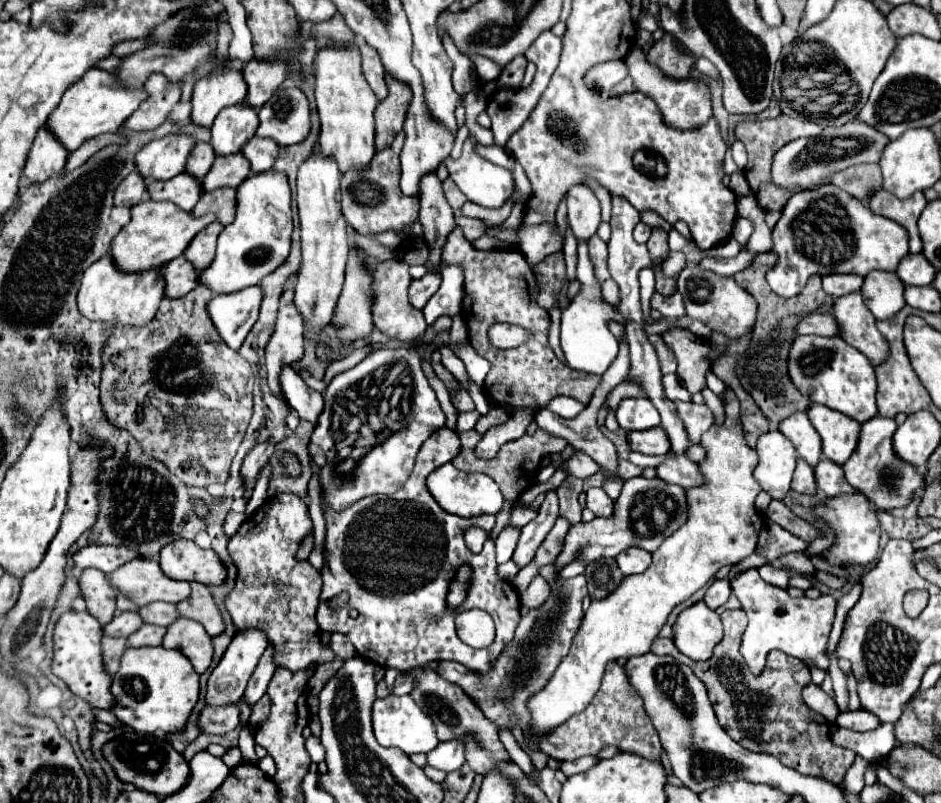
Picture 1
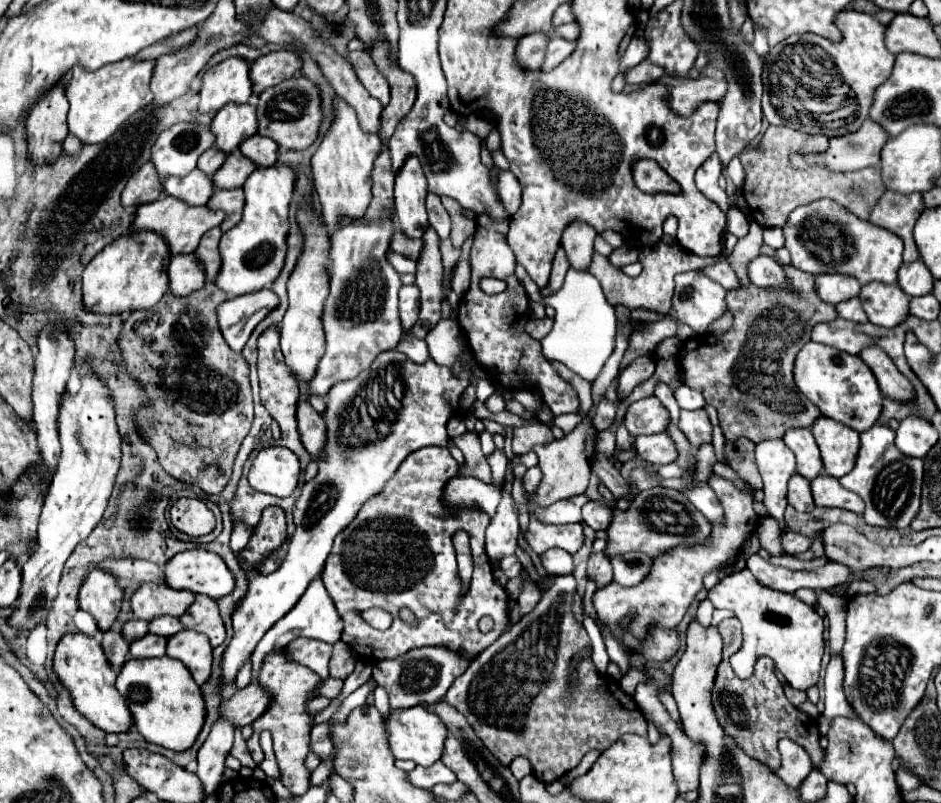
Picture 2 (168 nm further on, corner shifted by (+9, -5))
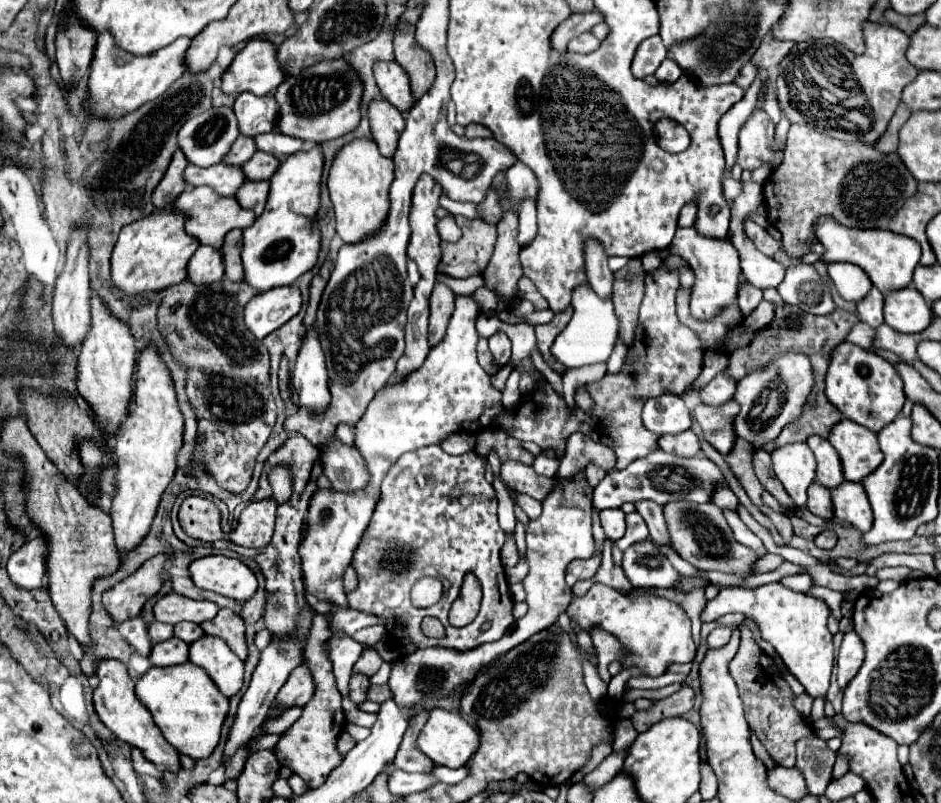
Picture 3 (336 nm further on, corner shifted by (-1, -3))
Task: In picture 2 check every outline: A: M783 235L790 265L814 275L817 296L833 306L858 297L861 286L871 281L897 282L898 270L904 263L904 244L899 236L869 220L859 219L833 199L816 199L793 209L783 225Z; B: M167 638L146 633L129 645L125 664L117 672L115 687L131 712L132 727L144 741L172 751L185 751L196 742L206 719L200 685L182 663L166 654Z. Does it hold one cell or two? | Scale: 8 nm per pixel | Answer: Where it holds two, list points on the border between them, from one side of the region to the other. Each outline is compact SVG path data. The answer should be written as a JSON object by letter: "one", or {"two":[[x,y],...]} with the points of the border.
{"A":{"two":[[814,276],[823,273],[847,274],[852,276],[861,285]]},"B":{"two":[[166,654],[146,658],[127,658]]}}

